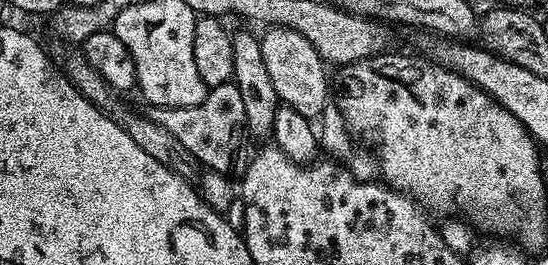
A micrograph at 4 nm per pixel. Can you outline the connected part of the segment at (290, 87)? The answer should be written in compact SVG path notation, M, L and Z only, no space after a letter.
M273 26L266 36L260 37L263 50L263 62L267 66L267 75L275 86L275 94L282 105L291 107L308 118L316 118L329 100L329 76L327 65L320 54L299 34L291 28Z

